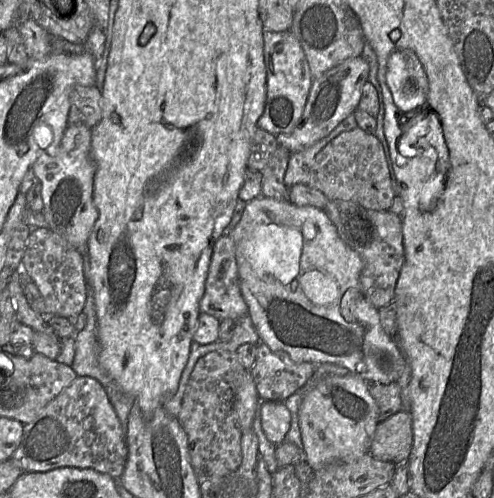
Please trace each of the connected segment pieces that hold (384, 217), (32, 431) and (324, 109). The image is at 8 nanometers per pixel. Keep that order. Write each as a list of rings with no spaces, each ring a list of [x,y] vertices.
[[[342,200],[328,201],[324,212],[336,227],[341,239],[363,261],[360,285],[366,298],[377,309],[394,301],[395,287],[404,263],[401,218],[390,211],[376,211]]]
[[[76,376],[72,383],[51,400],[28,424],[24,424],[22,441],[12,461],[23,471],[46,472],[61,467],[92,468],[119,478],[127,459],[127,447],[120,421],[103,386],[94,378]]]
[[[360,55],[348,58],[321,76],[313,78],[299,122],[291,132],[275,135],[278,145],[294,153],[304,150],[328,136],[344,118],[357,110],[362,87],[368,81],[369,71],[368,62]]]

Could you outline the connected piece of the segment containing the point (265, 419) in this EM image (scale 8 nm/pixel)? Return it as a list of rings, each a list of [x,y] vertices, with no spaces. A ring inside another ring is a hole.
[[[261,401],[259,416],[267,439],[275,446],[281,444],[289,431],[291,415],[280,401]]]

